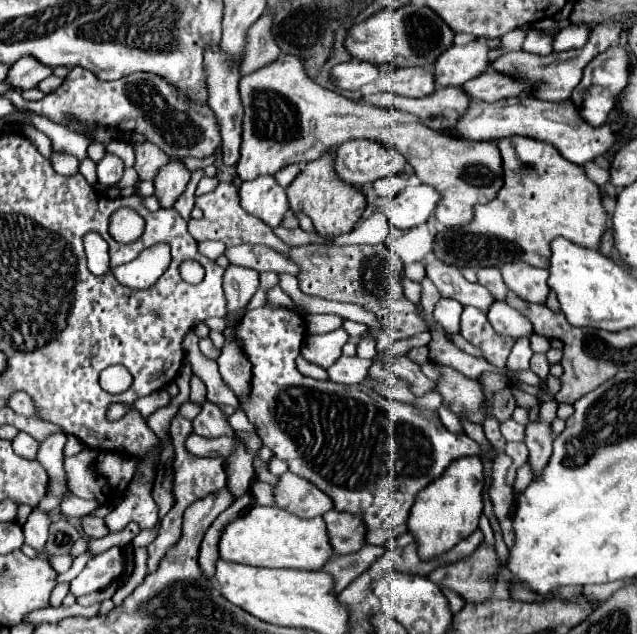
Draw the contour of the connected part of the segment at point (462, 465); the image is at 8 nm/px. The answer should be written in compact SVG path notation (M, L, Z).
M458 458L452 462L446 472L436 478L436 482L430 482L426 488L422 488L414 500L414 506L410 510L408 518L408 530L414 532L418 550L422 560L438 556L446 550L450 550L460 540L468 538L474 530L478 530L478 522L484 510L484 464L480 458Z

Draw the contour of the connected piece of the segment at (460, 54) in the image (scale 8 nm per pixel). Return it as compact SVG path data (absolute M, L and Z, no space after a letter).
M478 40L468 42L464 46L450 46L450 50L442 52L438 56L438 60L434 62L434 80L438 86L462 86L462 82L476 78L488 64L490 64L488 46L478 42Z

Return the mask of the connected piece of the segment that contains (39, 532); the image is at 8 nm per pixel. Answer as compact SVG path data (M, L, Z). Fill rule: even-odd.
M34 508L26 520L26 524L22 526L24 536L26 536L26 544L30 544L34 550L42 552L44 556L44 548L46 548L46 538L48 538L48 526L50 526L50 516L46 510L38 510Z

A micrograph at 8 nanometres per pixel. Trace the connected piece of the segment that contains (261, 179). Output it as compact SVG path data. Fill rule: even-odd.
M258 176L242 182L240 198L246 212L264 220L272 228L278 226L288 212L286 190L276 182L274 176Z

